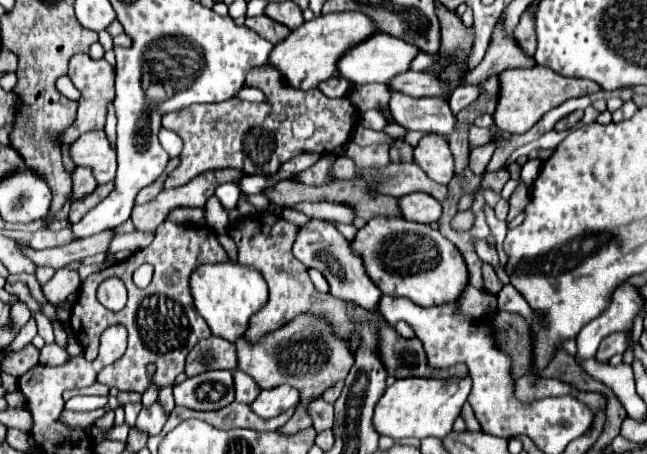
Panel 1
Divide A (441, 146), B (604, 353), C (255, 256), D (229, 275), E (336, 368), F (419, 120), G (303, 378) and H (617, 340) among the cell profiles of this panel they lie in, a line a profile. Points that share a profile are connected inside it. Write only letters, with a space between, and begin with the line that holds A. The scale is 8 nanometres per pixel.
A
B H
C
D
E G
F

